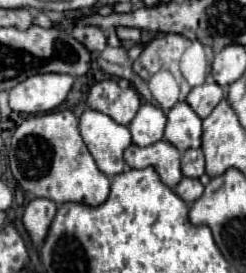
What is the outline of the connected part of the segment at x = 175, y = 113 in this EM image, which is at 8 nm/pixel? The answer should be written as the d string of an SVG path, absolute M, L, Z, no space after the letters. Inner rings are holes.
M177 103L167 113L167 127L165 127L165 139L173 143L181 153L199 147L201 145L201 117L187 105Z

